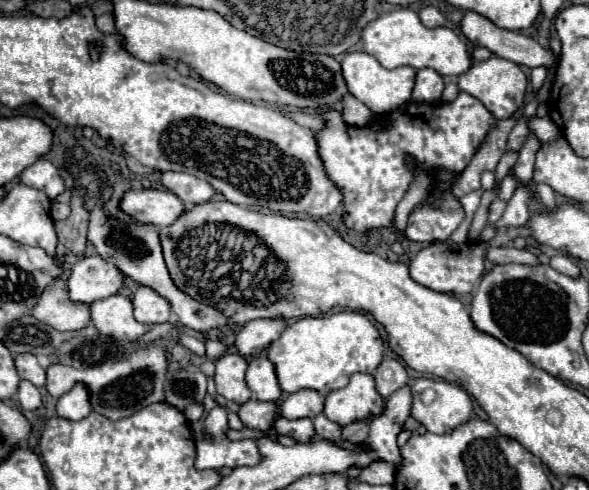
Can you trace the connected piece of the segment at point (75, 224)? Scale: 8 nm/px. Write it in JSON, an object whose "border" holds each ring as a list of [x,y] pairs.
{"border":[[[72,189],[72,215],[64,221],[54,221],[58,241],[74,251],[76,255],[84,255],[86,245],[86,229],[88,229],[88,211],[84,209],[84,197],[80,189]]]}

